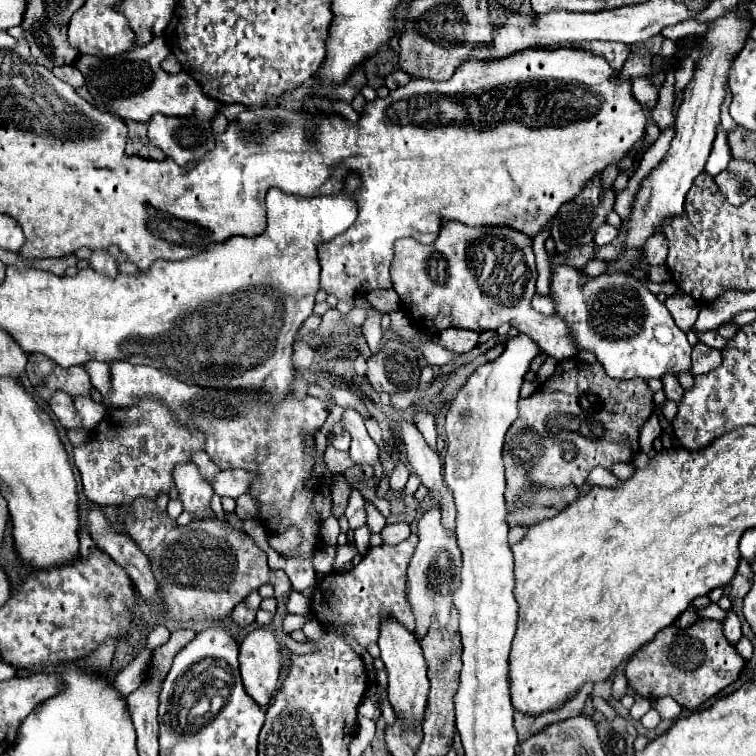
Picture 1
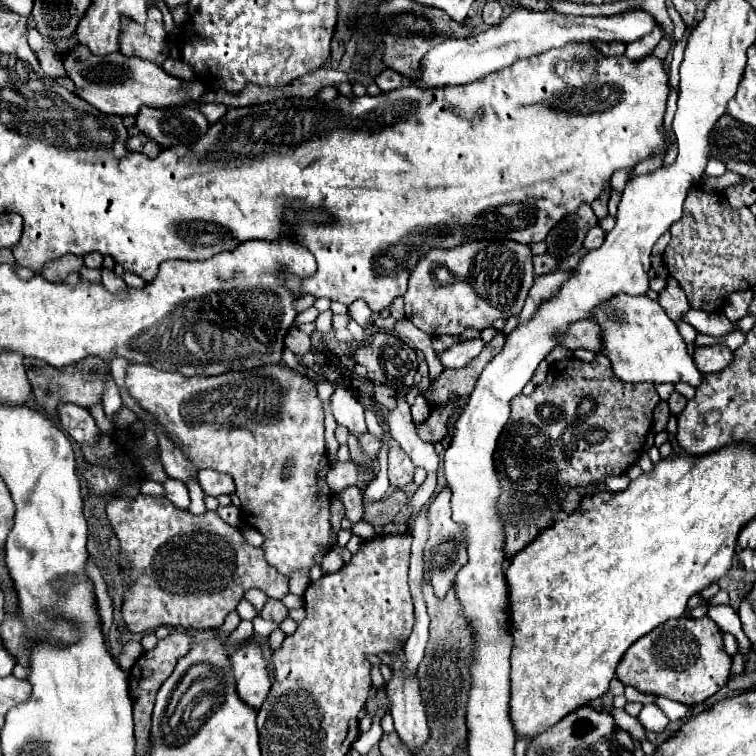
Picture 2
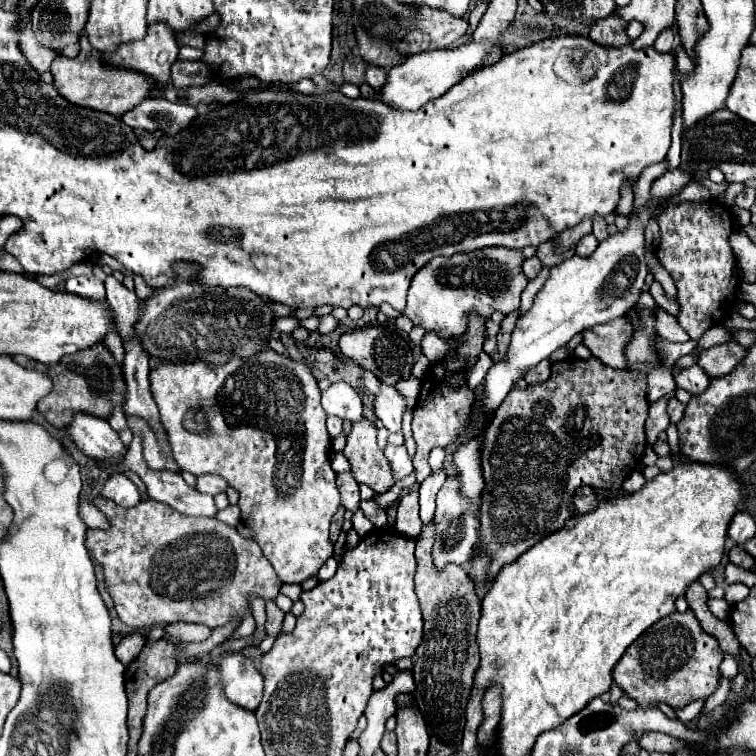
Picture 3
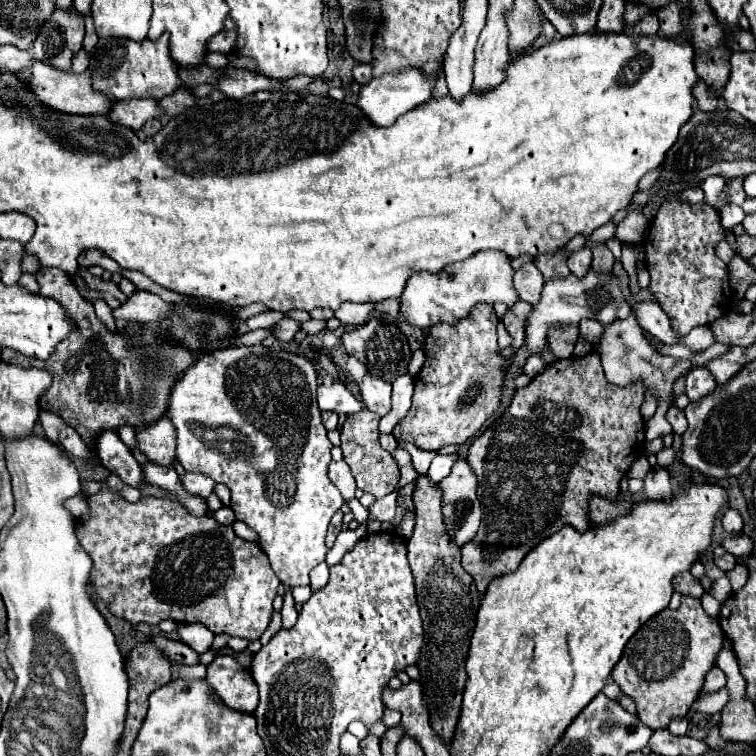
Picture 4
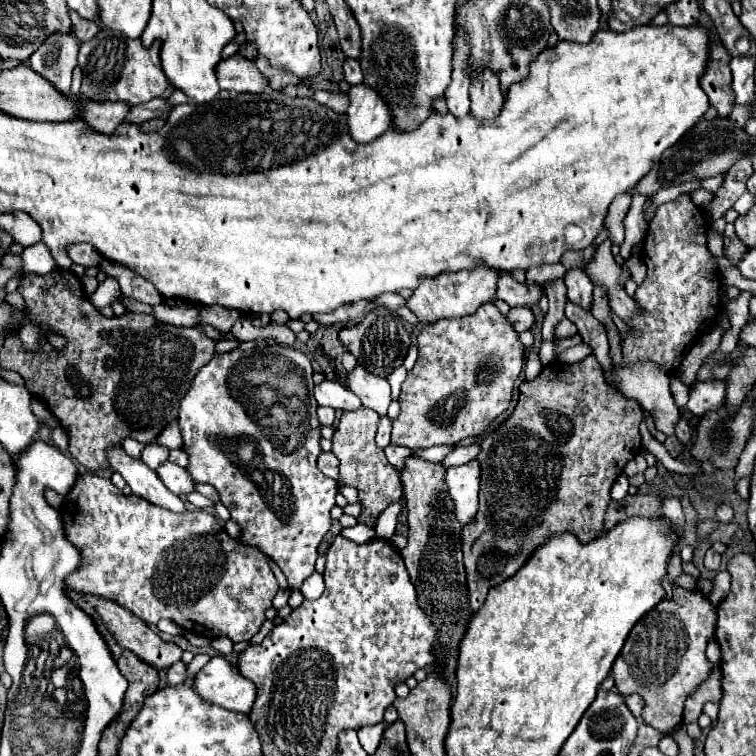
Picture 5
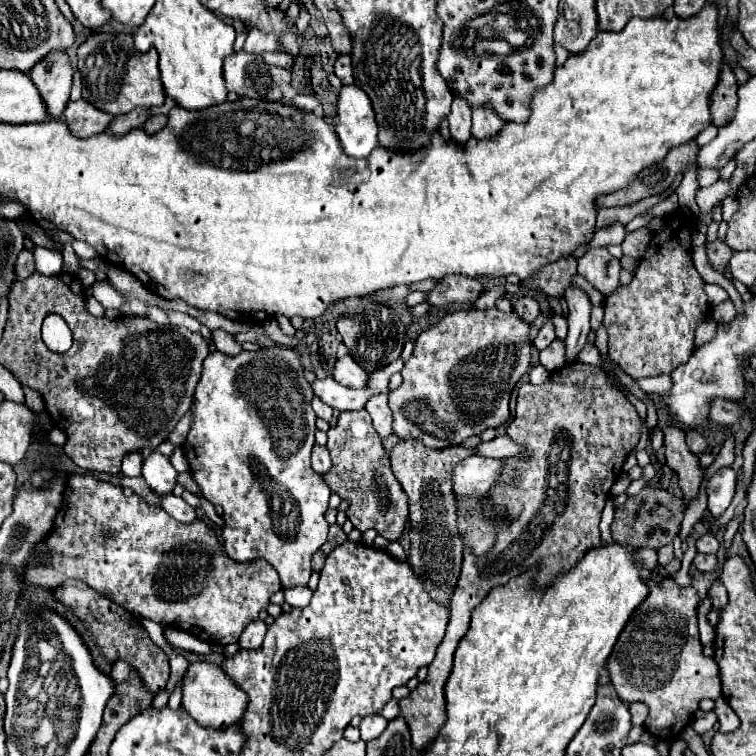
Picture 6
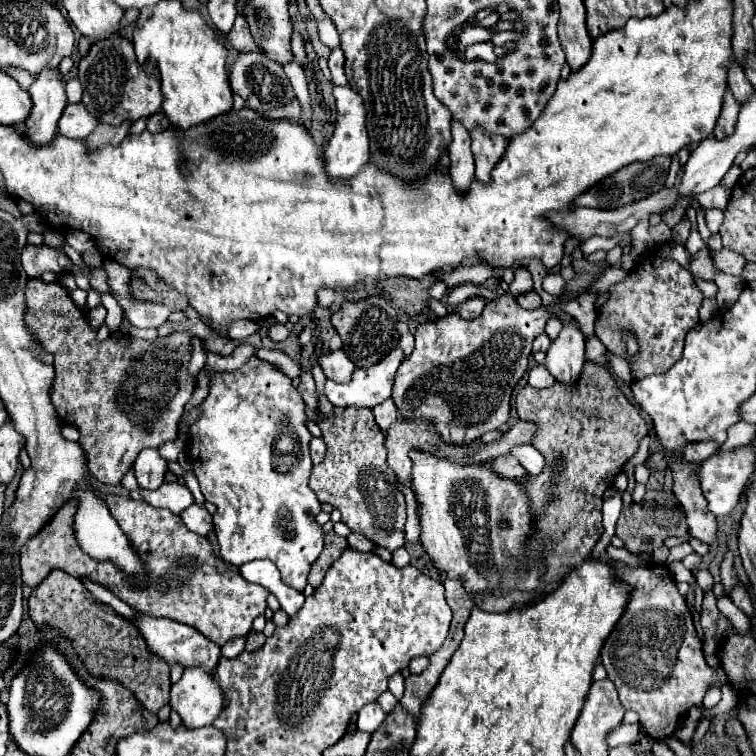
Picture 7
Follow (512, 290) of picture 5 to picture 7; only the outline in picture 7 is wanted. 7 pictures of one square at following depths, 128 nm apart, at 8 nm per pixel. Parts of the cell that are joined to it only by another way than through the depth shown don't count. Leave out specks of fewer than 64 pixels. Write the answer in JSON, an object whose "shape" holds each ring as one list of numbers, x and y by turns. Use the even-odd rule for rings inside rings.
{"shape":[[470,298,470,300,462,302,462,304,458,304,458,306,454,308,454,312,460,314,462,318,470,320,470,318,480,316,480,314,482,314,482,308,484,308,484,300,482,300,482,298]]}

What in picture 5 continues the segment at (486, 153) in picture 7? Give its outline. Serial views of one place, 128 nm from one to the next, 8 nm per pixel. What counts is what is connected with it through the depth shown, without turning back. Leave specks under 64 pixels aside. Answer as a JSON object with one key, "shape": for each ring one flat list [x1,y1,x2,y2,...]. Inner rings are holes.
{"shape":[[482,72,470,86,472,116,478,120,492,120,504,106,504,94,492,72]]}

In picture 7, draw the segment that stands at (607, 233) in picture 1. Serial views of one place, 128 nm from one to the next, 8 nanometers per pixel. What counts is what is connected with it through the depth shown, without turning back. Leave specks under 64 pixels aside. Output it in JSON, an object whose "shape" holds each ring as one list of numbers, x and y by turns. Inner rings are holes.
{"shape":[[566,324,560,336,552,342,546,352,546,368,554,376,556,382,566,386,574,386,582,374,582,366,586,364,584,354,584,334,576,324]]}

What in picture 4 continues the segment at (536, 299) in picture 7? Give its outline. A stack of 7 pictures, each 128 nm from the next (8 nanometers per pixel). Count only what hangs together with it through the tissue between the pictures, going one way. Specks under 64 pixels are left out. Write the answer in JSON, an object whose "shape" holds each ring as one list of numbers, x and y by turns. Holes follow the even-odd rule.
{"shape":[[520,300,514,306,510,306,510,310,502,318,506,330,512,336,512,346,514,348,520,348,524,344,524,326,526,326,526,320,528,320,530,312,532,312,532,304]]}

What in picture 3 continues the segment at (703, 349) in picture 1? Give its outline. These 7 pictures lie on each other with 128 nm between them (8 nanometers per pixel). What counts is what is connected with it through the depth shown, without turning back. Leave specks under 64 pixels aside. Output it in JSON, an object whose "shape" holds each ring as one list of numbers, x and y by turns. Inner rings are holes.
{"shape":[[722,344,716,348,710,348,708,352,702,352,698,358,698,364,706,370,708,376,724,376,734,370,734,366,746,356,746,348,740,344]]}

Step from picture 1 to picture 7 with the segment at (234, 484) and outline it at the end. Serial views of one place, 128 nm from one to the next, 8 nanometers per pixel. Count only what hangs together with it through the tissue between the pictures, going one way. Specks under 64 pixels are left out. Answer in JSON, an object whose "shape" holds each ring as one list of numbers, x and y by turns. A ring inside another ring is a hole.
{"shape":[[152,448,142,450,132,468,138,480,138,486,144,490,156,490,164,482,164,472,168,470,166,460,158,454,158,450,152,450]]}

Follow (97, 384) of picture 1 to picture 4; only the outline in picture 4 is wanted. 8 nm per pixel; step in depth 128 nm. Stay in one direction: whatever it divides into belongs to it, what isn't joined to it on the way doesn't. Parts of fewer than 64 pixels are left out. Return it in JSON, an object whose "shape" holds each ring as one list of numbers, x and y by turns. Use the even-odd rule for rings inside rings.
{"shape":[[122,426,118,430,118,436,122,438,122,442,128,446,128,448,138,448,138,440,136,440,136,430,132,426]]}

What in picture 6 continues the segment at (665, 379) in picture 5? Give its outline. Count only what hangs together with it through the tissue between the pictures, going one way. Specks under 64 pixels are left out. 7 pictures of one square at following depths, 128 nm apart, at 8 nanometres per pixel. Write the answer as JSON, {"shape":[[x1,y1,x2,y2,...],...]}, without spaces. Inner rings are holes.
{"shape":[[676,426,664,428,664,448,666,448,666,464,678,474,678,486,684,492,684,502,690,504,700,490,704,480,704,468,698,462,698,456,688,452,684,442,684,432]]}

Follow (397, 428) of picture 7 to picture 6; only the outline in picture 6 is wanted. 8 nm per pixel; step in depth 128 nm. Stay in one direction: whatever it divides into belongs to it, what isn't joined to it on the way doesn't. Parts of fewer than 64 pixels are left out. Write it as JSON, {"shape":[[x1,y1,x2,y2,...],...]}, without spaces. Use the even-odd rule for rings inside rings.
{"shape":[[398,440,398,444,390,450,390,466,400,482,402,490,408,496,410,506,410,556,408,562,422,576,424,588,428,594,448,604,450,596,456,588,456,580,462,564,462,546,456,536,456,510,454,510,454,482,452,472,456,464,468,456,478,454,476,448,452,446,452,448,426,448,420,440]]}

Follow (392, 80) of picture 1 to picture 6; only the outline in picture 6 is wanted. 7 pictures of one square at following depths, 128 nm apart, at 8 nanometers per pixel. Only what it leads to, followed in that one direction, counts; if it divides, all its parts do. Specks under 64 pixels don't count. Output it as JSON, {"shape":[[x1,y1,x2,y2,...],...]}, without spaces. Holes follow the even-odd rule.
{"shape":[[340,54,334,64,334,74,342,80,342,84,354,84,354,72,348,54]]}

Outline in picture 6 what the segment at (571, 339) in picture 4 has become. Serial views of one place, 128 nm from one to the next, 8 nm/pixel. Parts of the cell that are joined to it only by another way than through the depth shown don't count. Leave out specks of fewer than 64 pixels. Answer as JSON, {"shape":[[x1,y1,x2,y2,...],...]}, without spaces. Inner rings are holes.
{"shape":[[554,314,554,316,552,316,552,324,554,324,554,330,556,330,556,338,558,338,558,340,564,340,564,336,566,336,566,332,568,332,568,322,566,322,566,318,560,316,560,314]]}

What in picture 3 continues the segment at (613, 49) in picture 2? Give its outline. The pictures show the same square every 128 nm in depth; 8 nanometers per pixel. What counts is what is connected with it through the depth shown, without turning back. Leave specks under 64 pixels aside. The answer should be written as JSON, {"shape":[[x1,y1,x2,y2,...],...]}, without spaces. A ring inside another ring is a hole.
{"shape":[[610,14,608,18,598,20,590,28,590,38,604,46,624,46,630,42,626,34,626,22,616,14]]}

